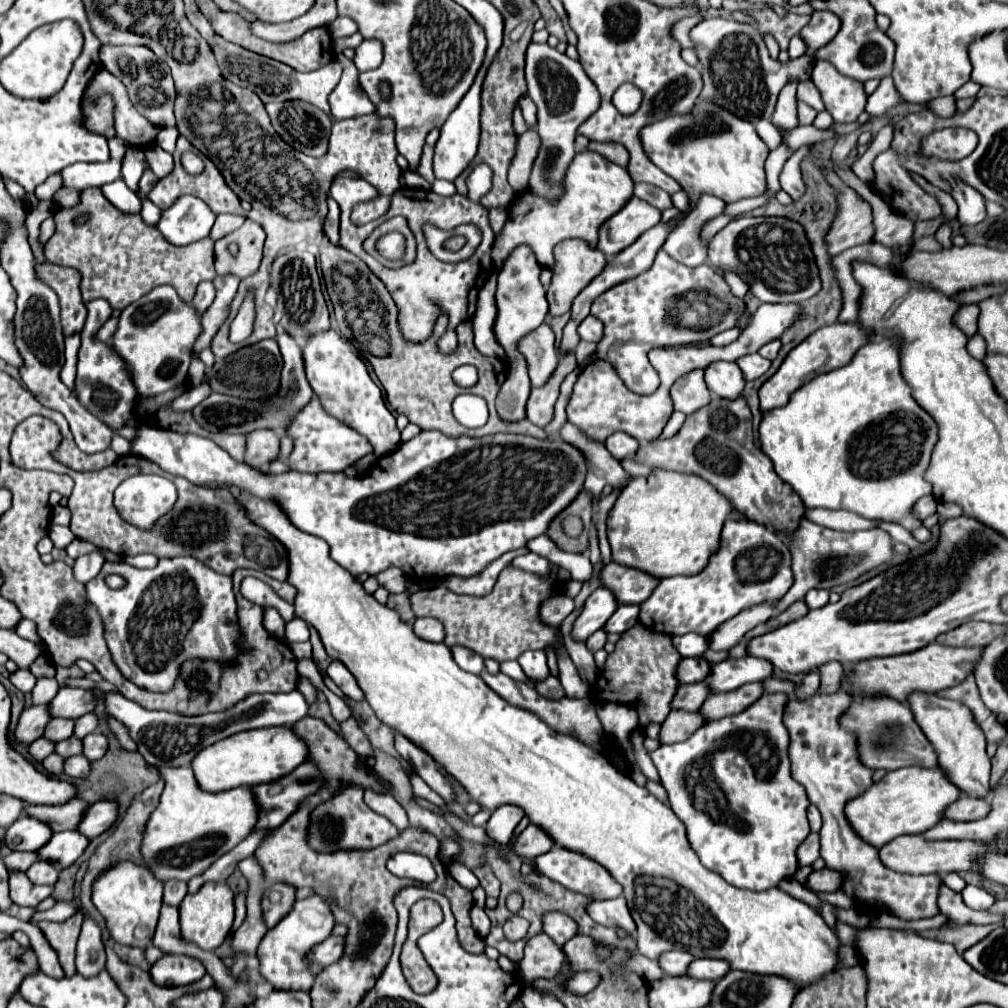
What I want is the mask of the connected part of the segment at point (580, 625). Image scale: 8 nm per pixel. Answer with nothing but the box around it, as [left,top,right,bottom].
[574,585,618,641]

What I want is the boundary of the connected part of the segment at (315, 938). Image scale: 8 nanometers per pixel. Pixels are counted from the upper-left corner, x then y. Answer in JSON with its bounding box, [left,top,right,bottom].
[258,895,336,991]

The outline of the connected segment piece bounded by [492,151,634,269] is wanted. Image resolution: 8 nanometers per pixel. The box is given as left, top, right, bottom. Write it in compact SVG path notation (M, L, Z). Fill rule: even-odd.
M592 151L576 153L564 175L562 185L564 193L556 201L538 197L532 191L524 191L512 201L506 225L496 235L496 241L492 245L492 261L496 269L504 265L504 261L518 245L528 245L536 261L548 269L552 269L554 265L552 249L564 239L582 239L594 249L598 243L600 225L616 215L634 195L634 183L628 171L620 165L606 161L604 157L598 157Z

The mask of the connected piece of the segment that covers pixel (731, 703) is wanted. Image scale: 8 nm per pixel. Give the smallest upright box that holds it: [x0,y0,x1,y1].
[700,683,764,719]

